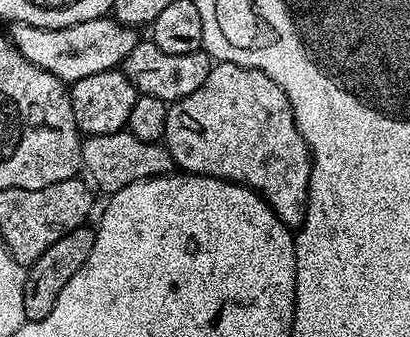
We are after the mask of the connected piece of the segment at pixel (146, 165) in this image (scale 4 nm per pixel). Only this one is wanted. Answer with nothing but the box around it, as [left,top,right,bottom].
[82,129,174,196]

